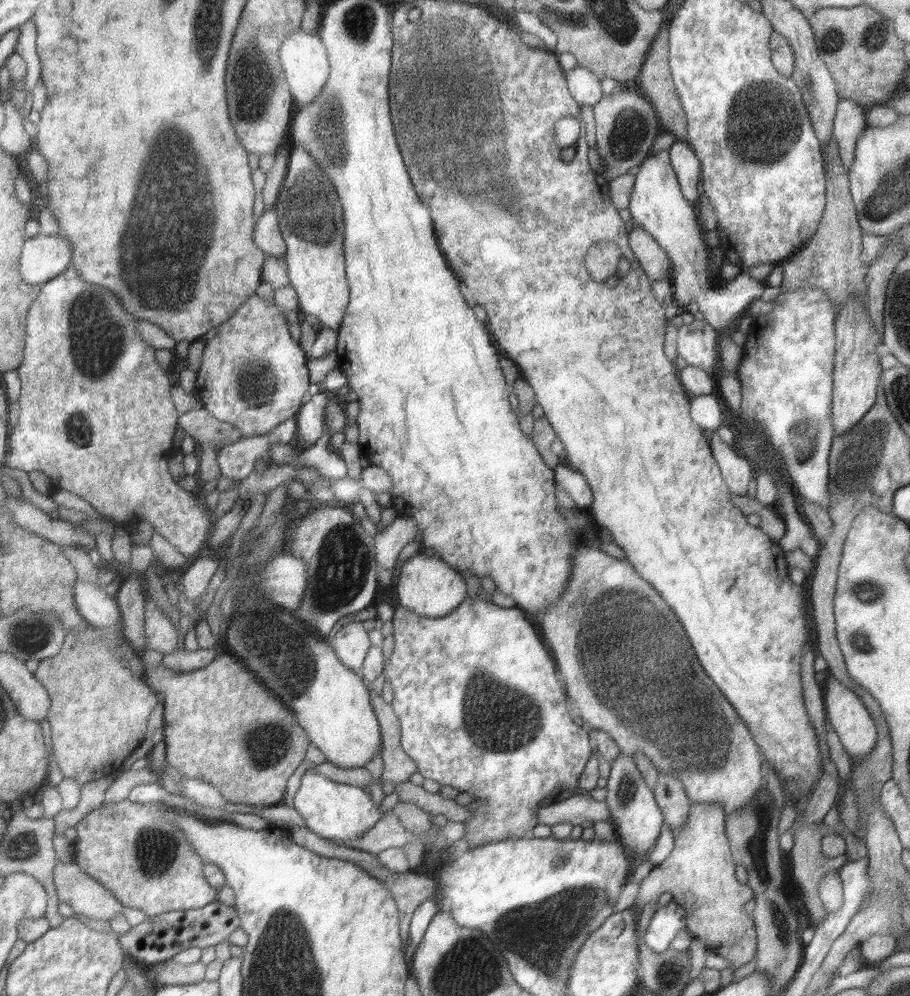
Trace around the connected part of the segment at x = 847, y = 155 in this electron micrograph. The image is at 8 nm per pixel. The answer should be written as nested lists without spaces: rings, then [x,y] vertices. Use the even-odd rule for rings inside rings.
[[[841,99],[834,116],[833,134],[838,142],[842,166],[850,169],[855,159],[856,143],[868,128],[866,110],[850,99]]]

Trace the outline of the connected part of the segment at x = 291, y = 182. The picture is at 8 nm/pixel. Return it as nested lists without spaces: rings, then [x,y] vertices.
[[[294,146],[290,162],[290,172],[277,204],[282,230],[286,237],[289,251],[288,264],[292,283],[300,293],[301,309],[306,314],[313,314],[322,319],[327,328],[340,330],[346,320],[349,306],[352,304],[352,287],[348,276],[346,260],[346,236],[348,230],[344,218],[344,206],[338,194],[338,188],[330,176],[318,166],[314,156],[306,146]]]

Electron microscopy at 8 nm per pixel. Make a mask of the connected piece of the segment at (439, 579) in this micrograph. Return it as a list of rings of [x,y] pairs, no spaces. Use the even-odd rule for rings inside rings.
[[[421,551],[406,562],[396,588],[402,605],[430,618],[442,618],[452,614],[469,597],[468,582],[463,573],[439,556],[428,558]]]

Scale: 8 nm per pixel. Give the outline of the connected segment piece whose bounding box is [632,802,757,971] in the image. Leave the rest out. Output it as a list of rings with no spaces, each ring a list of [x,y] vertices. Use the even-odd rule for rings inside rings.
[[[691,802],[684,828],[672,828],[674,848],[652,868],[640,883],[638,897],[633,905],[637,918],[646,904],[658,904],[660,895],[670,892],[673,900],[685,911],[687,930],[705,943],[736,971],[752,962],[757,952],[757,931],[745,904],[755,899],[749,886],[741,885],[734,873],[736,864],[731,853],[725,828],[726,812],[722,804]]]

